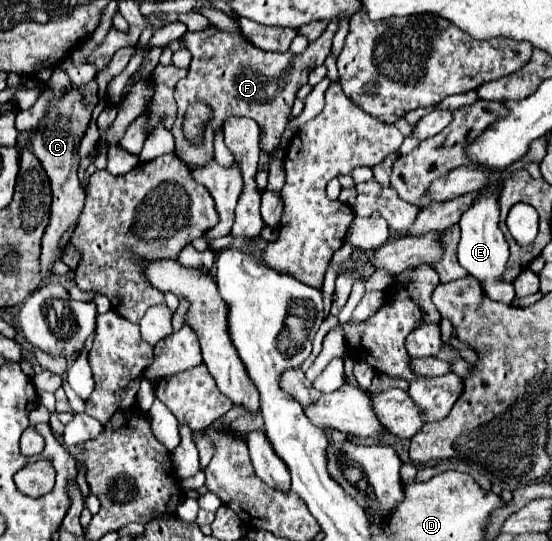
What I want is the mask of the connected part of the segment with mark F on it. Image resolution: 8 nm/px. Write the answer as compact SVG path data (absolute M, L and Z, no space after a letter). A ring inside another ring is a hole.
M332 20L320 38L316 38L314 42L308 42L306 50L294 56L292 56L292 50L286 50L286 52L260 50L252 46L252 42L248 42L240 34L240 30L236 32L220 30L212 22L206 30L186 32L182 40L192 54L192 62L188 68L188 76L176 84L176 92L174 92L178 114L172 126L172 136L176 142L178 158L182 158L182 162L190 168L206 166L214 158L214 134L222 128L224 120L230 116L246 116L256 120L260 128L260 148L262 152L272 154L280 144L280 134L284 132L284 126L288 124L288 116L292 112L296 92L308 82L310 70L324 64L326 56L330 54L332 38L336 30L338 30L338 24L336 20ZM194 100L204 100L212 108L212 120L206 126L200 146L191 145L182 136L182 116L186 112L186 106Z

